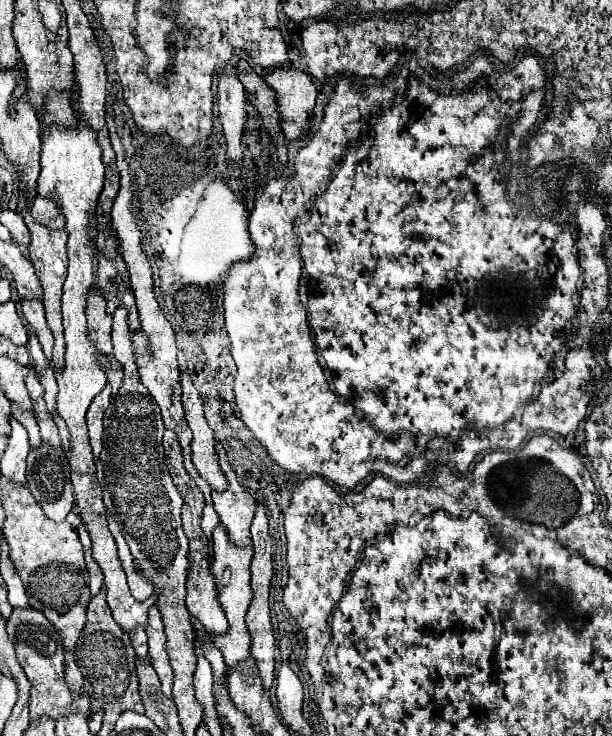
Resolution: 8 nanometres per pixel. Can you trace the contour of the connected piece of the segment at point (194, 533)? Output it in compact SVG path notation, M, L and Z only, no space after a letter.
M187 499L183 503L183 531L189 539L189 575L187 575L187 597L185 597L185 605L189 609L191 615L195 615L207 631L215 631L215 633L223 633L227 629L227 619L217 603L217 595L215 595L215 581L211 579L211 565L207 561L207 539L203 541L203 531L199 527L199 507L187 507Z

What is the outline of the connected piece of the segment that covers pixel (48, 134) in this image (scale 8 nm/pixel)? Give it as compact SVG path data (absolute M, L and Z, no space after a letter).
M81 121L77 129L65 129L65 127L45 129L41 133L41 175L37 179L37 193L41 197L53 199L59 205L65 217L65 231L69 235L69 241L67 241L69 267L67 267L67 279L63 283L63 297L61 297L67 353L65 353L65 367L63 371L55 371L55 377L59 385L57 413L67 423L69 435L71 435L71 457L69 457L71 483L73 483L75 501L77 501L81 519L85 521L85 527L93 541L93 557L105 575L107 603L113 611L113 619L123 627L123 631L131 631L137 625L147 625L149 605L135 601L133 595L129 593L127 575L117 559L117 545L113 541L113 535L107 529L107 513L101 499L101 487L95 475L95 461L93 461L93 453L87 437L87 425L85 425L87 407L107 383L103 369L99 367L99 363L95 363L97 351L95 347L91 347L87 339L87 317L85 317L85 297L95 281L95 275L93 275L95 247L91 245L93 241L89 237L89 231L97 223L95 207L97 207L99 191L103 189L103 173L105 173L105 167L101 161L101 149L95 139L97 139L95 131L85 127Z

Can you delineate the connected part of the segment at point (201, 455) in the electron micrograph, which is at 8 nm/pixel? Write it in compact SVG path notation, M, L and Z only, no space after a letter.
M205 423L205 441L193 441L191 449L193 449L193 465L197 467L199 475L211 485L213 491L225 491L227 479L219 467L213 431L207 423Z

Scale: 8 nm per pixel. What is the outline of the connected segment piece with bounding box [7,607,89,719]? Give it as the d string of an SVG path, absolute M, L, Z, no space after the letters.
M13 609L11 617L7 619L7 635L15 645L17 661L23 667L25 675L31 681L31 719L39 719L41 715L49 715L53 719L59 719L61 715L69 715L71 711L89 711L87 695L81 695L73 701L73 695L69 693L69 687L65 683L65 667L63 667L63 643L57 629L51 625L49 619L41 615L41 611L35 609Z

